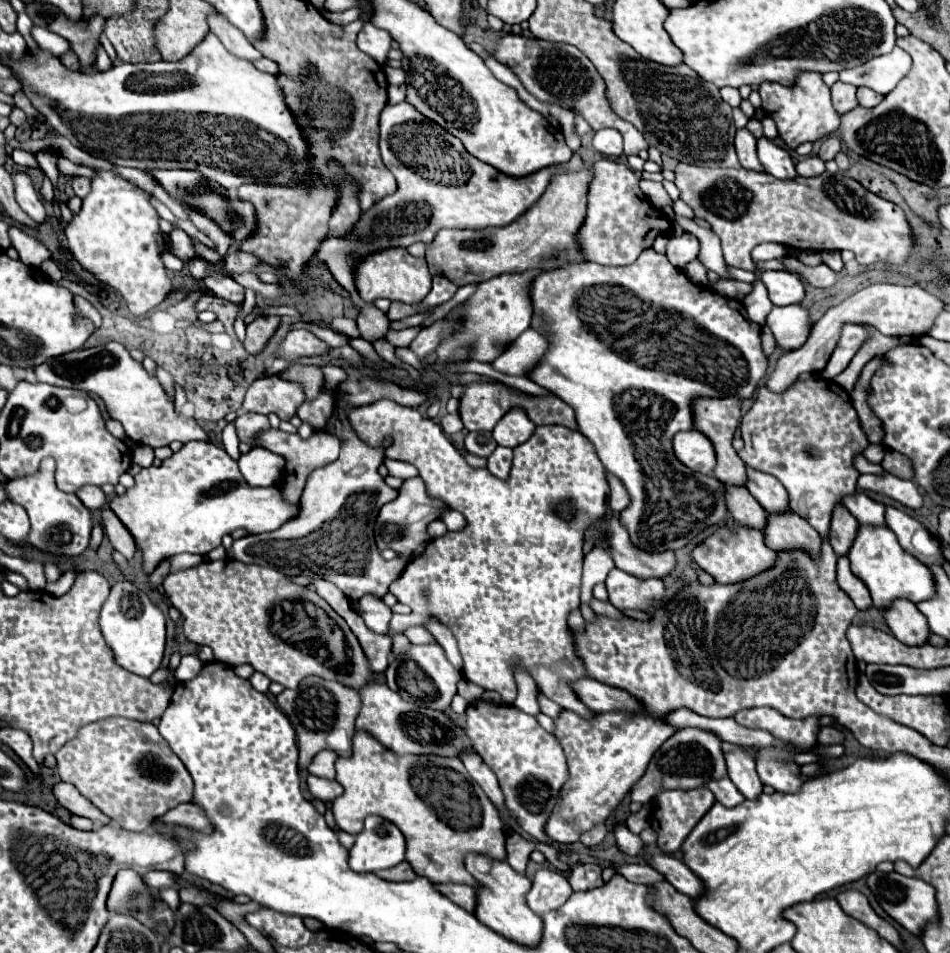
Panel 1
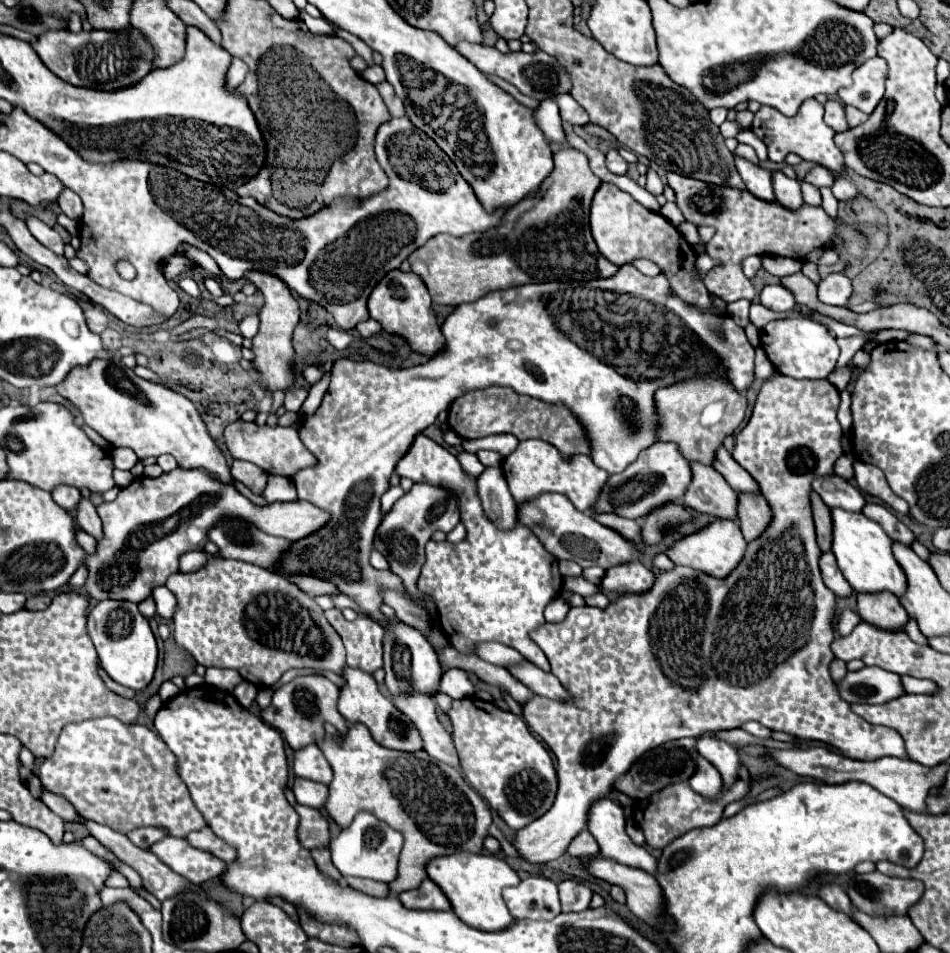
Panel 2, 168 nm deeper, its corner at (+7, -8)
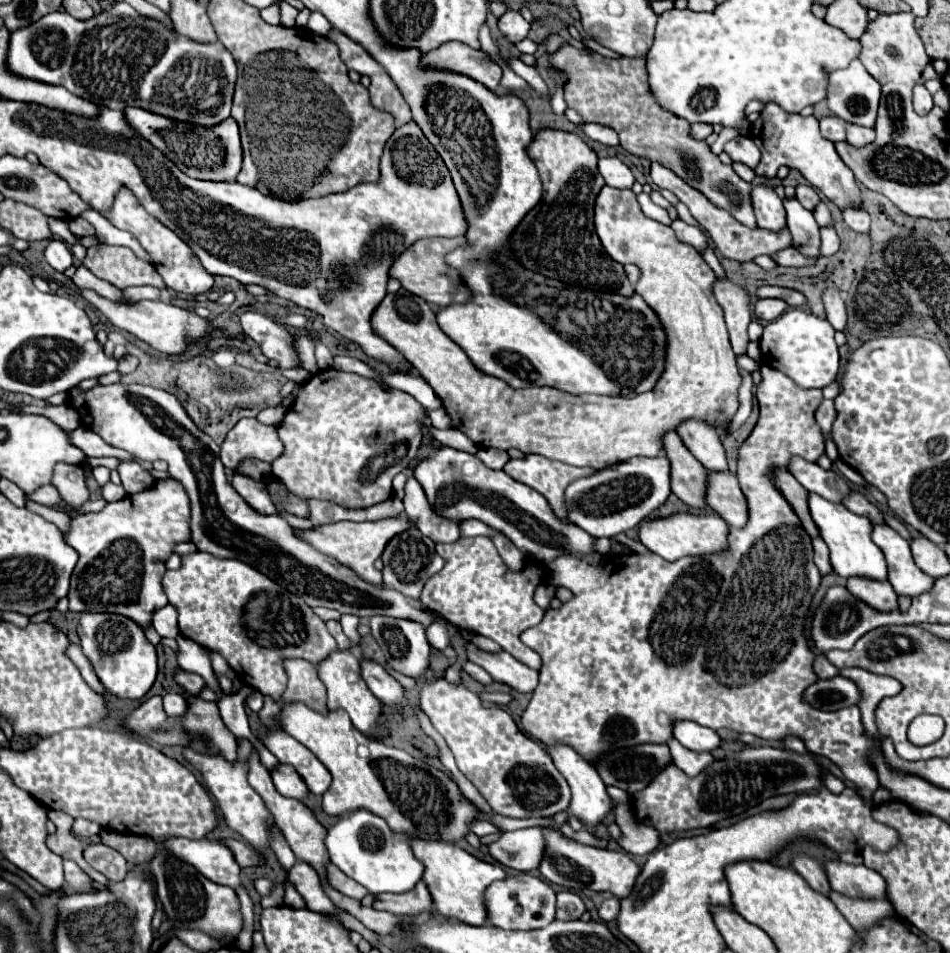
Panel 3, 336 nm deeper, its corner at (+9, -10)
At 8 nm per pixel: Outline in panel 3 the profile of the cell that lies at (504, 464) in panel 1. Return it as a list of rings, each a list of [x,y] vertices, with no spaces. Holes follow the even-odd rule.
[[[502,533],[494,535],[492,541],[494,541],[494,545],[496,545],[496,549],[498,549],[498,553],[500,553],[504,565],[508,565],[510,571],[522,571],[524,561],[526,561],[524,553],[518,551],[516,545],[514,545],[506,535],[502,535]]]

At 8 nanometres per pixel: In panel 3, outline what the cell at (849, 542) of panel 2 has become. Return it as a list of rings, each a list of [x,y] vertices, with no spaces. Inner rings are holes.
[[[808,493],[808,509],[820,531],[820,537],[824,539],[824,543],[830,549],[830,563],[838,575],[842,575],[846,579],[852,575],[870,577],[876,581],[886,579],[886,561],[884,561],[882,551],[870,539],[872,523],[866,517],[850,513],[842,503],[826,501],[824,497],[820,497],[816,493]]]

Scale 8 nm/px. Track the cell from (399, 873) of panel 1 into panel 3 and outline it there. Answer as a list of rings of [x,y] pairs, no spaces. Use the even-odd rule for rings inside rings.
[[[332,863],[326,865],[326,879],[328,879],[328,883],[330,883],[332,889],[344,893],[346,897],[352,897],[352,899],[358,899],[358,901],[360,901],[360,899],[364,899],[364,897],[368,895],[368,889],[366,889],[366,887],[358,885],[354,879],[346,877],[346,875],[344,875],[336,865],[332,865]]]

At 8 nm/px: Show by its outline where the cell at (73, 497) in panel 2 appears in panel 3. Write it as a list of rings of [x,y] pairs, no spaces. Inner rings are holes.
[[[42,485],[42,489],[34,491],[34,493],[28,493],[28,499],[40,503],[40,505],[60,505],[60,493],[56,491],[54,485]]]

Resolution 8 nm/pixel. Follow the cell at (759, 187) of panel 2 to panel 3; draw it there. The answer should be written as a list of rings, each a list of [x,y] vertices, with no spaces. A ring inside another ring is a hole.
[[[752,187],[752,205],[758,227],[768,231],[782,231],[786,227],[786,211],[782,199],[770,187]]]

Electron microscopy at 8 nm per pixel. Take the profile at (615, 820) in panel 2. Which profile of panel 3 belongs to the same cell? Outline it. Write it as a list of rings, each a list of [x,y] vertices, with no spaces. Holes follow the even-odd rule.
[[[554,743],[554,745],[544,745],[548,755],[552,757],[556,769],[564,775],[564,779],[568,781],[570,785],[570,791],[572,791],[572,803],[570,803],[570,813],[580,817],[584,825],[598,825],[598,821],[602,821],[602,817],[608,815],[608,811],[612,809],[612,799],[608,797],[606,793],[606,785],[600,781],[600,775],[596,773],[596,769],[586,761],[582,759],[570,745],[566,743]]]

